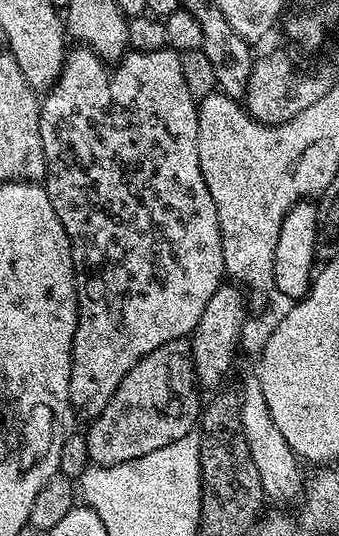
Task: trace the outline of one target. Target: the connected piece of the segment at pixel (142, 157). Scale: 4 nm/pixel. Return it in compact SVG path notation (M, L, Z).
M80 45L74 46L66 54L65 64L59 73L57 82L44 92L40 100L41 116L39 117L39 137L43 137L43 157L45 158L45 177L43 186L63 229L69 238L73 250L73 273L77 281L77 328L73 338L73 360L71 361L71 377L69 378L69 406L74 412L85 418L85 421L96 419L103 409L107 409L107 401L119 389L123 377L147 353L157 351L159 345L167 345L176 339L192 336L203 317L203 309L207 309L207 301L222 286L226 278L223 265L223 245L219 233L219 217L215 213L215 201L211 201L211 193L207 193L207 181L203 181L203 173L199 169L199 149L197 148L197 104L183 79L181 56L172 49L159 51L130 50L110 70L105 60L99 58L94 51Z

